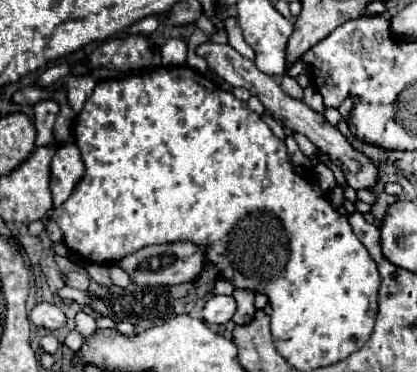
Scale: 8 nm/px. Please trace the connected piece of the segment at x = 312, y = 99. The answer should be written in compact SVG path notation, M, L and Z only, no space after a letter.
M307 86L307 88L305 88L305 98L303 98L303 102L305 102L311 110L315 110L315 112L323 112L323 110L325 110L323 98L321 98L321 94L319 94L313 86Z

